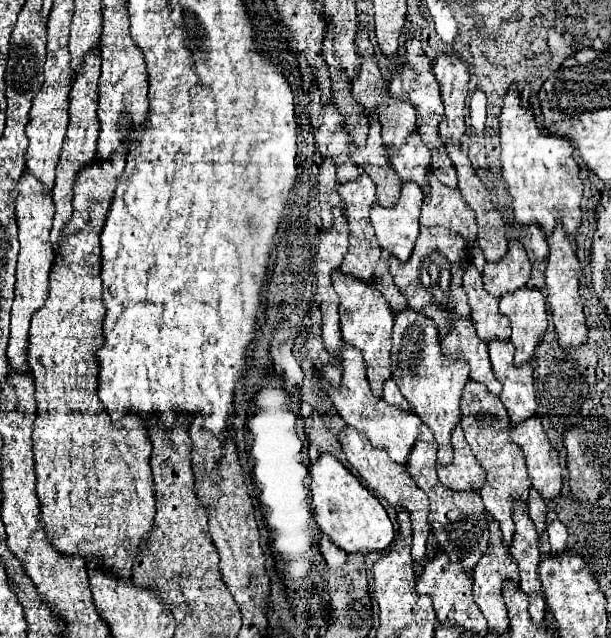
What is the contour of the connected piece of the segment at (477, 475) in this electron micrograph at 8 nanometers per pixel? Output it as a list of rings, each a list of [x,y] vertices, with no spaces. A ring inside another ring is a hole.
[[[455,426],[455,432],[451,434],[451,444],[453,444],[453,462],[449,466],[437,464],[437,476],[439,480],[451,488],[453,492],[473,492],[475,488],[481,488],[485,482],[485,470],[483,466],[475,460],[461,426]]]

